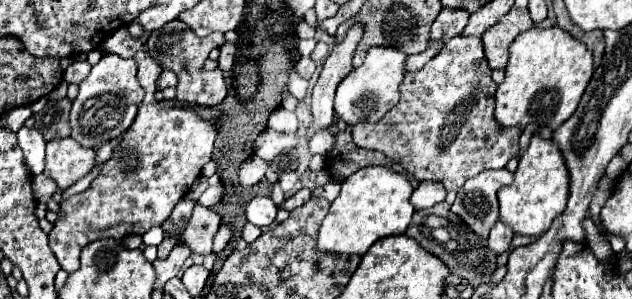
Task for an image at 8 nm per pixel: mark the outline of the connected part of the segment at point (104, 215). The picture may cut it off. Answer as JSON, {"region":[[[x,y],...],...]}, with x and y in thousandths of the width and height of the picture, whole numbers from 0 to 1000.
{"region":[[[187,94],[177,107],[171,130],[165,134],[165,171],[182,177],[193,194],[212,194],[218,217],[217,261],[222,288],[228,294],[231,321],[225,348],[218,355],[218,381],[209,408],[209,421],[193,448],[193,468],[180,488],[177,528],[161,555],[158,582],[146,602],[142,629],[95,676],[95,696],[101,709],[101,729],[92,729],[82,776],[79,776],[79,829],[89,849],[98,903],[108,916],[120,910],[127,890],[127,843],[133,823],[139,823],[149,803],[158,796],[180,796],[193,803],[206,783],[228,783],[244,756],[253,756],[272,709],[272,696],[282,682],[285,662],[294,656],[301,635],[301,615],[316,589],[320,555],[332,542],[342,428],[320,401],[310,375],[297,361],[259,361],[247,341],[247,261],[253,254],[256,227],[247,214],[247,201],[234,194],[234,167],[228,154],[229,137],[223,127],[206,127],[199,94]]]}

